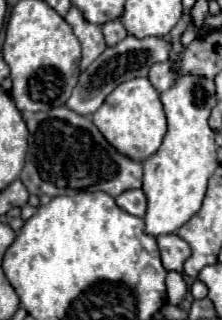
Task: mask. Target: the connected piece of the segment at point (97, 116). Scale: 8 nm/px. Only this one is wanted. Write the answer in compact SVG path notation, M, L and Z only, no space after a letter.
M135 77L121 85L117 85L103 101L103 105L93 113L93 123L105 135L105 139L117 147L123 155L145 161L153 155L167 131L167 119L163 113L163 103L159 99L159 91L151 85L147 77Z

